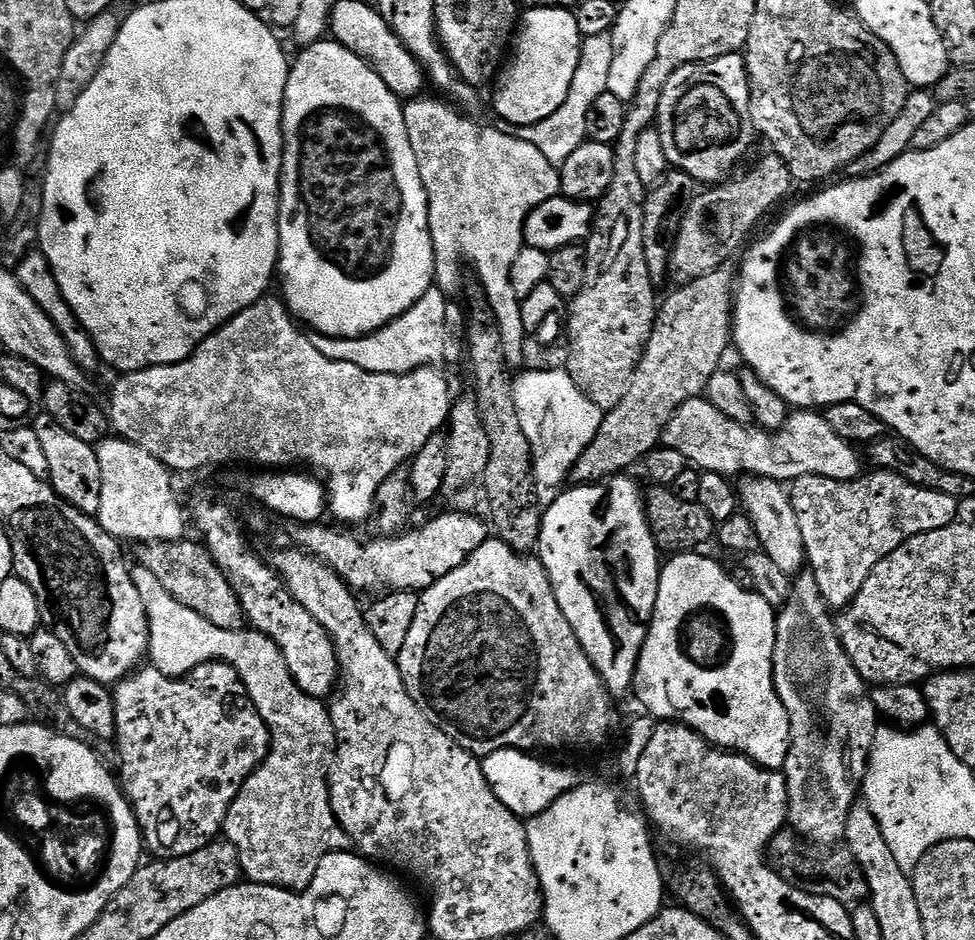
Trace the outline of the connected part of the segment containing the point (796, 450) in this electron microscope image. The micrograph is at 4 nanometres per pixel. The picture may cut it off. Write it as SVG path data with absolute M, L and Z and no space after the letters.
M697 398L686 401L674 418L670 418L662 444L670 450L678 450L689 465L729 478L751 474L765 476L767 480L791 482L807 476L827 480L859 480L862 475L861 453L859 456L853 445L838 438L838 434L830 430L830 424L816 410L793 411L788 421L771 433L759 426L738 424L726 418L722 410L714 410L706 398Z

